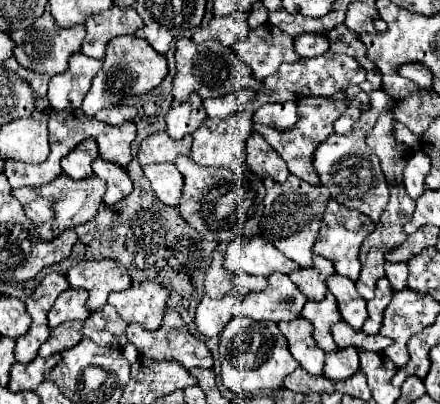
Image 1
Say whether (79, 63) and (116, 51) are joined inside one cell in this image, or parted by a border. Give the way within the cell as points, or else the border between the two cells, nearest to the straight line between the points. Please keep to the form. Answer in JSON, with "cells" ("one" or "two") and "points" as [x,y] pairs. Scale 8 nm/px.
{"cells":"two","points":[[82,108],[82,103],[90,90],[92,79],[102,69],[103,60]]}

